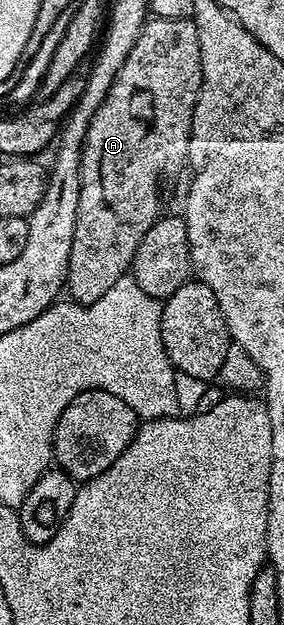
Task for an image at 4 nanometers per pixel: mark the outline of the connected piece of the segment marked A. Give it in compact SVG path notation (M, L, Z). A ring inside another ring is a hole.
M148 18L105 101L91 119L91 128L83 142L83 156L79 162L81 189L77 201L77 229L73 229L66 285L69 295L71 291L70 298L81 306L88 307L105 297L119 278L130 272L137 245L141 245L147 230L160 219L164 208L159 196L159 182L166 175L175 175L182 167L184 170L188 166L191 118L202 80L201 49L194 19Z

